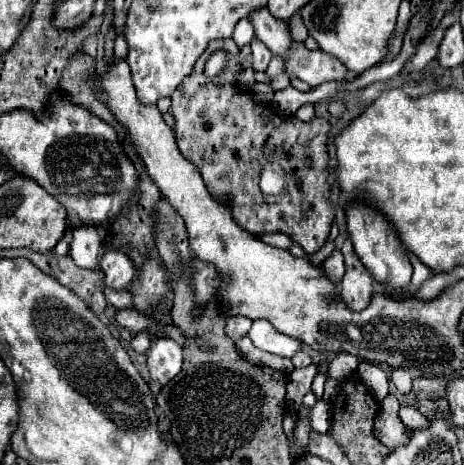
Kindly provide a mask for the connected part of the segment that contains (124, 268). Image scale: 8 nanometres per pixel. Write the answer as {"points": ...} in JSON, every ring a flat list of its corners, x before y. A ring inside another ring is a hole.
{"points":[[110,250,100,260,100,268,104,272,104,286,110,290,128,290,132,286,132,280,136,278,136,268,128,260,126,254]]}

